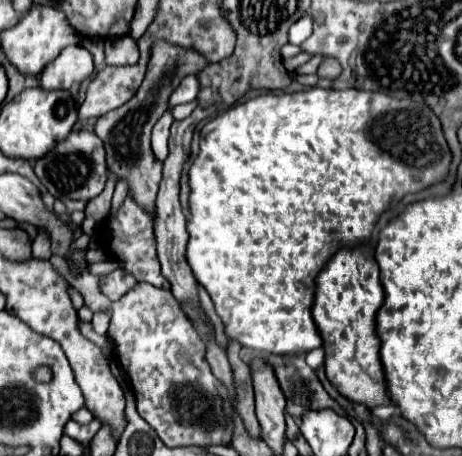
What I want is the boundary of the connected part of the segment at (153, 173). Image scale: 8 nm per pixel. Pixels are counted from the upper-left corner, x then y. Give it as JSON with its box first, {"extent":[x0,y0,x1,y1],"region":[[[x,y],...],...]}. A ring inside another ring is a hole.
{"extent":[95,40,209,212],"region":[[[163,40],[155,42],[145,80],[143,80],[141,88],[137,90],[137,94],[127,104],[103,114],[95,124],[95,134],[105,144],[109,170],[117,172],[119,178],[125,178],[129,182],[129,194],[147,212],[155,212],[153,210],[155,196],[159,190],[159,182],[163,178],[163,174],[161,174],[163,164],[153,156],[153,150],[151,150],[151,128],[157,124],[157,120],[167,110],[169,96],[175,92],[175,88],[181,84],[181,80],[189,74],[199,74],[207,66],[209,66],[209,60],[205,56],[201,56],[199,52],[195,52],[193,48],[167,44]]]}

